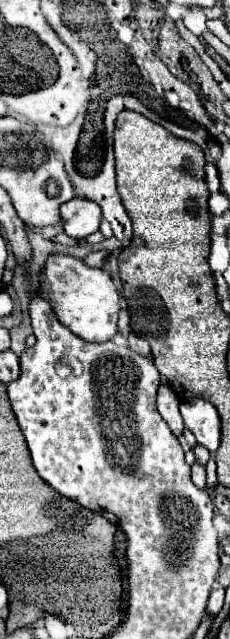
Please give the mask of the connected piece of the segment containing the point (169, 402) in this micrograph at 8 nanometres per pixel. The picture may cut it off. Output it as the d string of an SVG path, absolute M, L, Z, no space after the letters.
M167 383L159 385L157 409L159 409L161 417L165 419L165 423L169 425L169 429L179 437L183 433L183 421L181 421L181 413L179 413L179 399Z

